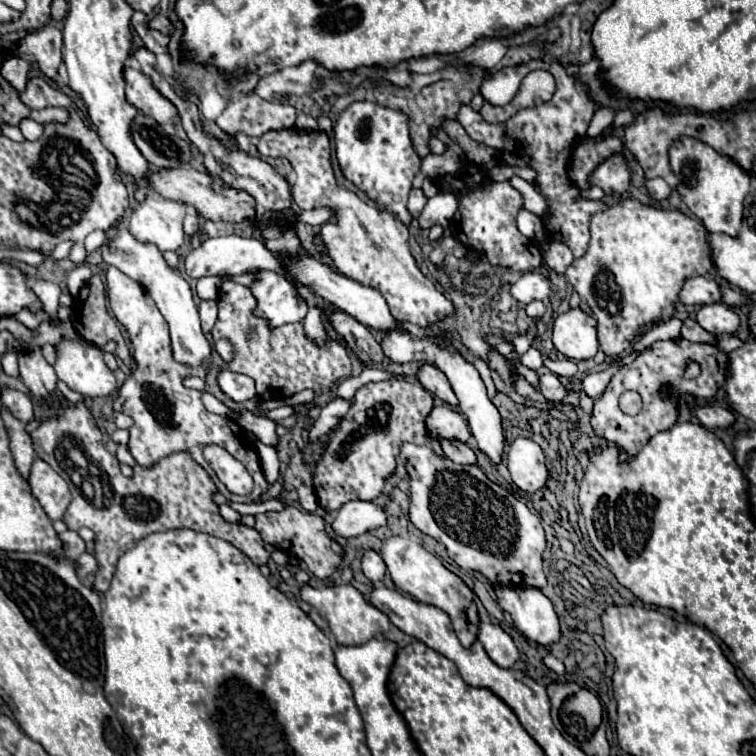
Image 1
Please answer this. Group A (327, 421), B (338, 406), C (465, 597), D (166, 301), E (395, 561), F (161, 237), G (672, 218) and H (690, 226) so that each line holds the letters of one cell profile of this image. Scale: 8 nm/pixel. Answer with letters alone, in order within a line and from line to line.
A B
C E
D
F
G H

